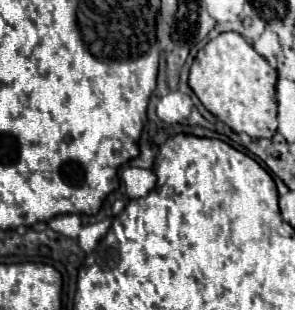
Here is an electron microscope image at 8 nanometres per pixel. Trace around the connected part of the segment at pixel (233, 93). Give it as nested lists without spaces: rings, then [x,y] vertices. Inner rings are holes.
[[[220,33],[202,47],[190,67],[190,87],[202,105],[232,131],[270,139],[276,133],[276,81],[278,73],[240,33]]]

